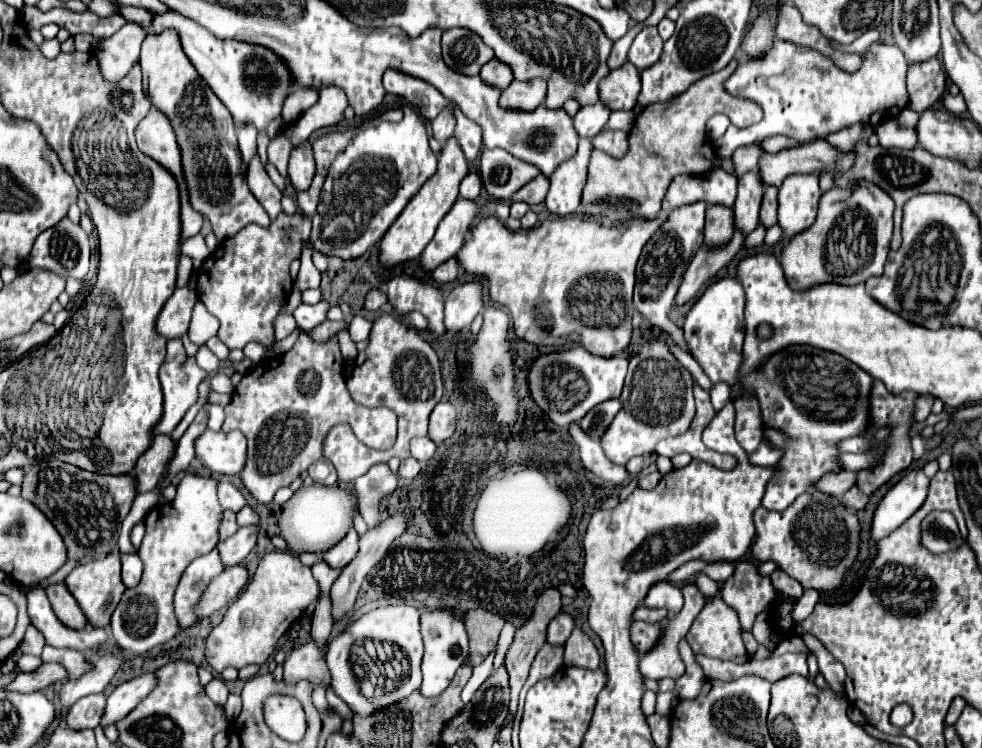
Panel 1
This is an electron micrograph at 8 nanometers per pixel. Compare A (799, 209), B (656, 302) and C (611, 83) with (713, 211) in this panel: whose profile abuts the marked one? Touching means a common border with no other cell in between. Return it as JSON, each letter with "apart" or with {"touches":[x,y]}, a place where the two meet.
{"A":"apart","B":{"touches":[704,224]},"C":"apart"}

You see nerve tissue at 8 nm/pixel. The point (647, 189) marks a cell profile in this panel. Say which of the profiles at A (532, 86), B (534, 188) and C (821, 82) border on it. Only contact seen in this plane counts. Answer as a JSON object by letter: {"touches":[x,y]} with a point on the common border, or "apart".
{"A":"apart","B":"apart","C":{"touches":[744,97]}}

